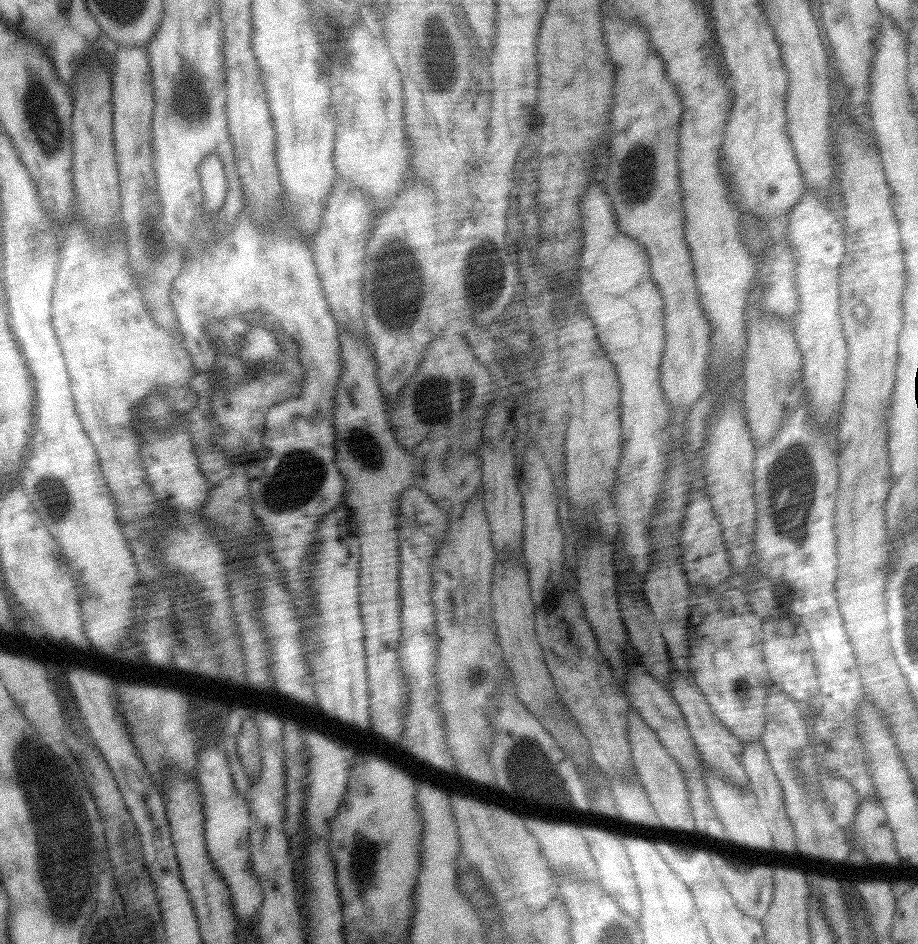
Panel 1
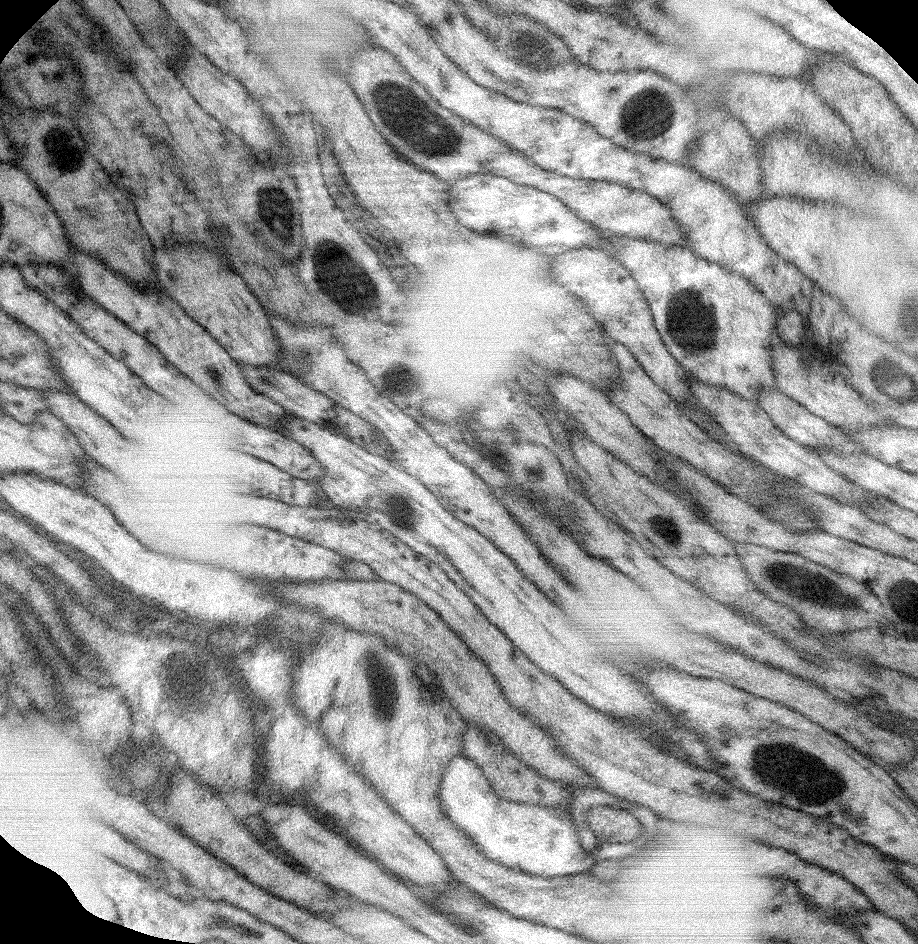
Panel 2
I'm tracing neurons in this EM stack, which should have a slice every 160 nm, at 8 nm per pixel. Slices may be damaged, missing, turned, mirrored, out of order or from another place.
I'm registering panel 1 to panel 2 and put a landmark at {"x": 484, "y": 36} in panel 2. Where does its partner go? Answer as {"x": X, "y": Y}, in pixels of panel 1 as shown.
{"x": 766, "y": 136}

